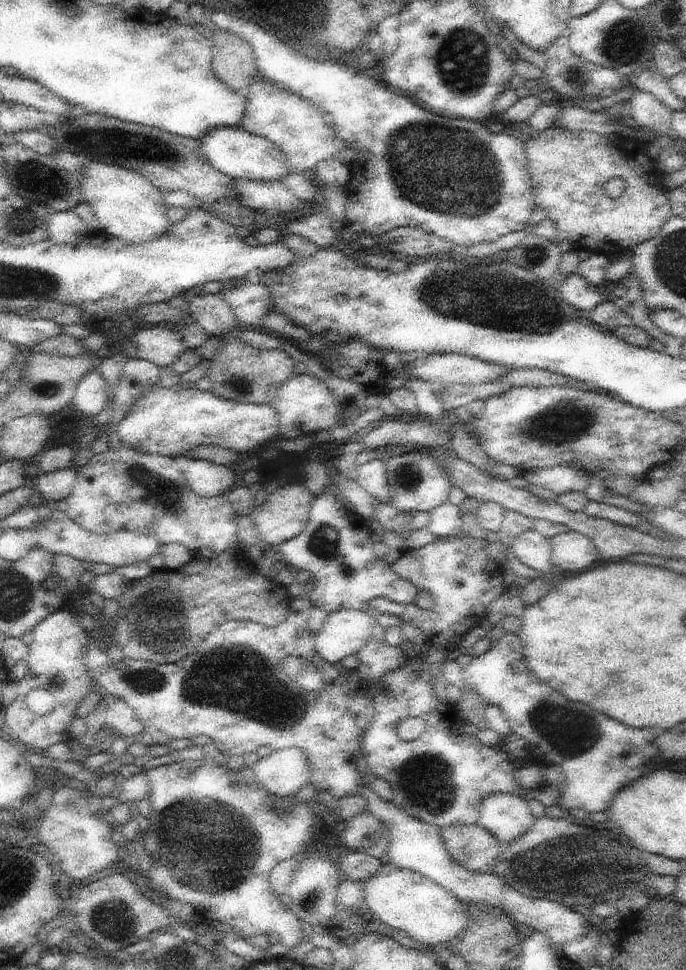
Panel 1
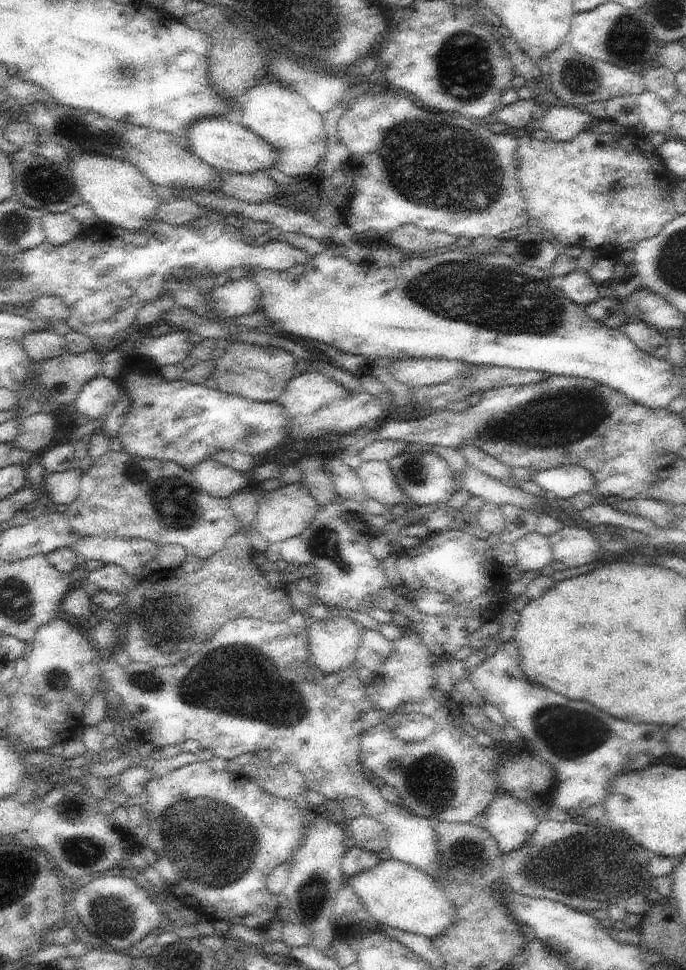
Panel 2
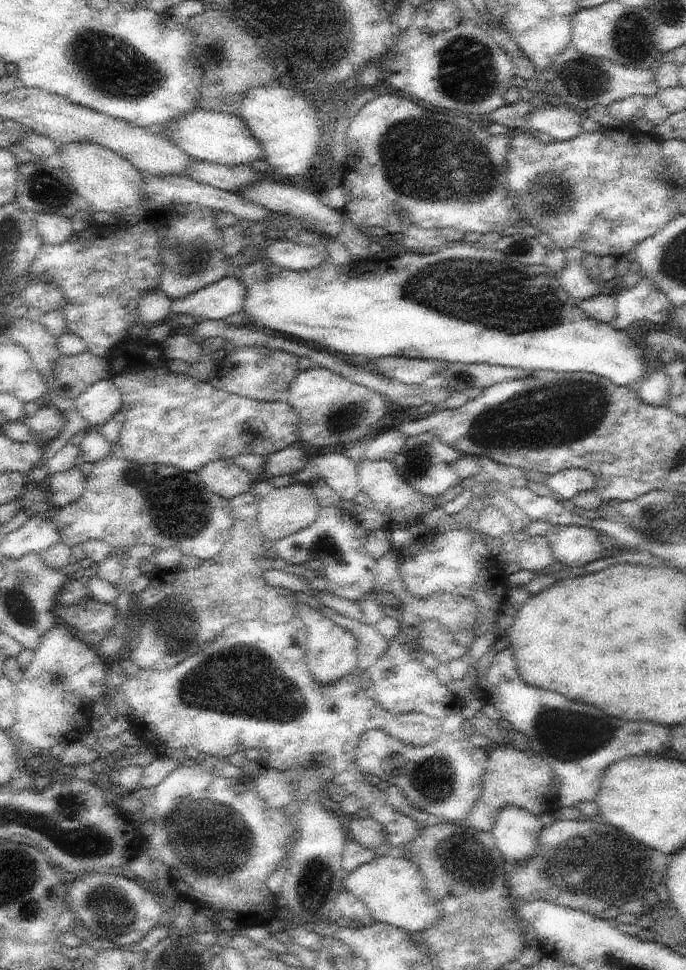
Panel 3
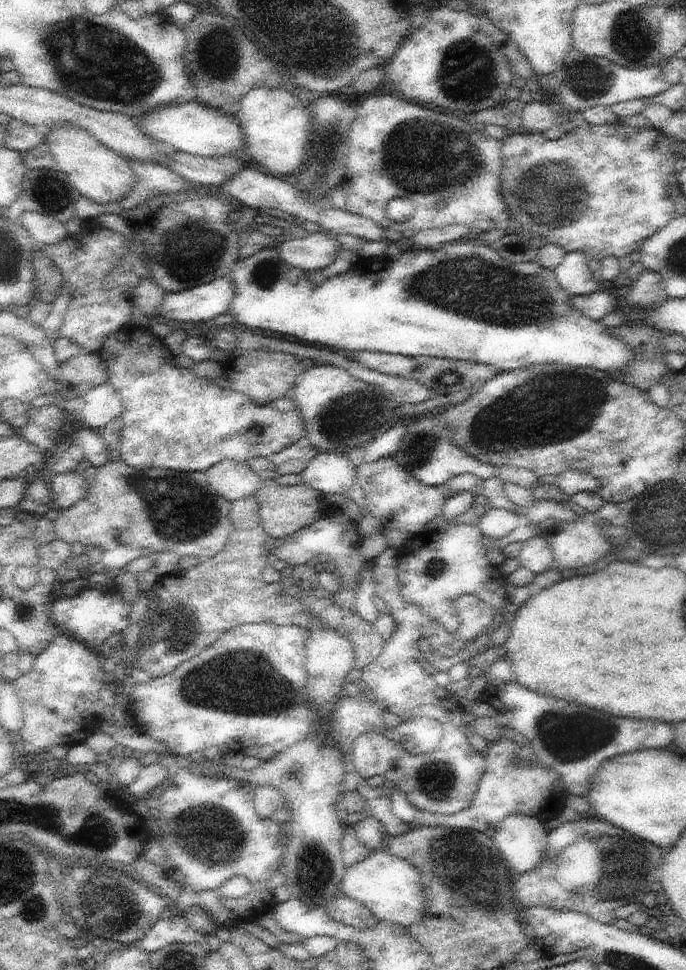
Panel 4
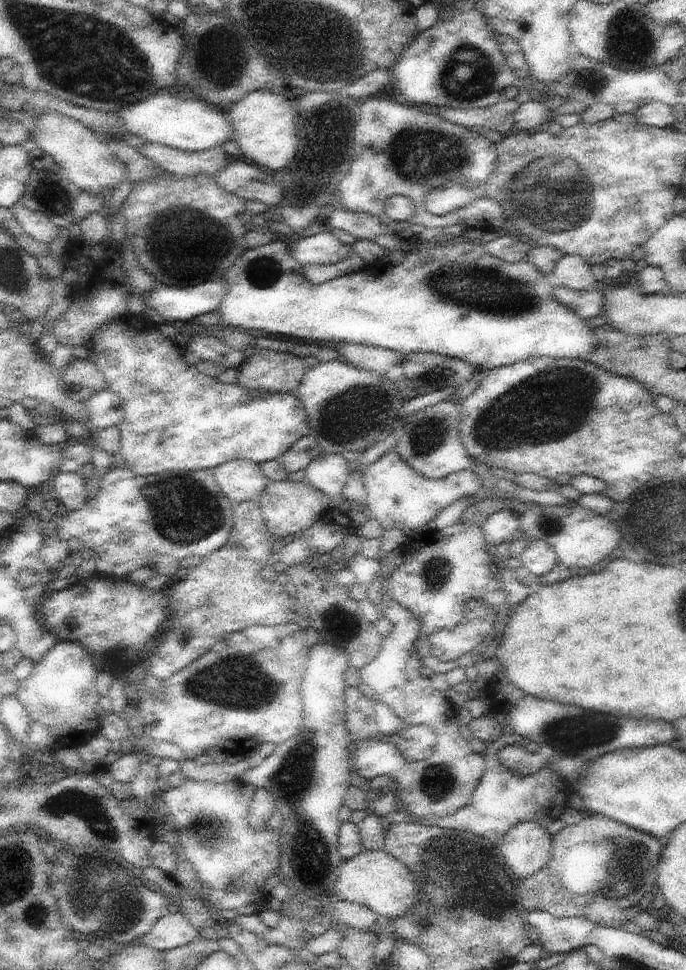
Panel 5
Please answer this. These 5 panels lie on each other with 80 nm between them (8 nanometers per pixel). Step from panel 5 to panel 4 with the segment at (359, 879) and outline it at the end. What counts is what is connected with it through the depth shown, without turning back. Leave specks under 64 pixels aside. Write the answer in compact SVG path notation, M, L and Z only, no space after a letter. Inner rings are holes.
M388 850L372 851L368 858L350 866L346 870L340 889L341 893L346 896L362 902L376 916L377 920L408 929L422 922L422 918L426 918L426 904L424 904L424 894L422 894L424 890L422 874L416 866L390 854Z

